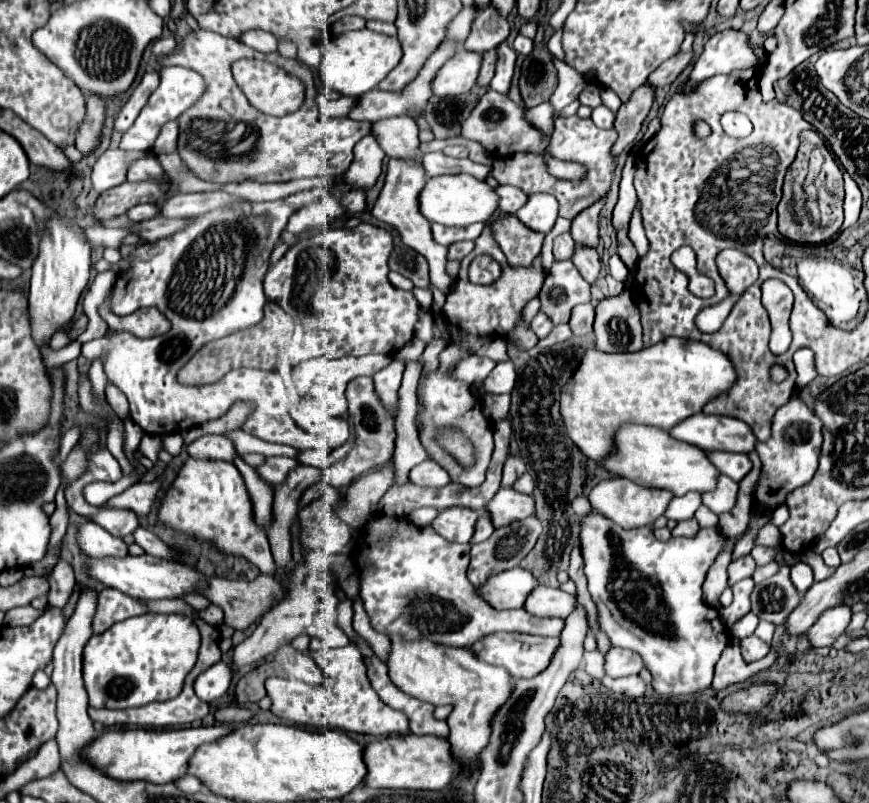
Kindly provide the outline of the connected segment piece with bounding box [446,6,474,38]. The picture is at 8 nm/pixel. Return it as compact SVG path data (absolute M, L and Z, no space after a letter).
M470 6L470 8L464 8L464 10L454 18L454 22L448 26L448 36L446 36L446 38L450 38L450 34L458 34L458 38L468 38L472 20L474 20L474 8L472 8L472 6Z

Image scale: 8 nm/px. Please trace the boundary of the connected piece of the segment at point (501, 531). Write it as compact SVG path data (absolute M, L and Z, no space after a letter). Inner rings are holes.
M530 516L526 520L520 520L520 522L512 522L508 526L502 526L498 530L494 530L494 534L484 540L484 542L478 542L478 544L472 544L472 560L470 560L470 568L468 568L468 580L480 588L486 584L486 580L502 570L508 570L508 568L514 568L518 566L526 554L534 548L538 536L542 532L542 526L538 522L536 516Z

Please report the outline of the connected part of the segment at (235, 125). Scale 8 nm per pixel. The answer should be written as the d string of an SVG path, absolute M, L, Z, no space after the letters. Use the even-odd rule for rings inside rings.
M204 28L192 30L188 36L184 36L182 48L176 48L174 54L168 54L166 58L162 58L160 66L186 66L186 68L198 70L206 78L206 96L202 96L202 102L198 102L198 106L192 106L190 110L186 110L186 114L182 114L182 118L180 118L180 136L178 136L178 150L176 150L180 154L182 162L194 174L198 174L198 178L202 178L202 180L226 184L226 182L242 182L242 180L288 182L294 178L340 176L348 170L348 166L354 158L352 150L354 150L356 142L371 132L370 122L354 122L350 118L328 118L318 112L318 106L312 100L312 90L310 90L314 76L312 76L312 70L304 62L284 58L280 52L262 54L262 52L238 42L236 38L228 38L228 36L216 34L212 30L204 30ZM236 56L238 58L262 58L262 60L280 64L286 72L296 74L306 86L306 100L300 106L300 110L286 114L282 118L266 116L266 114L258 112L248 102L248 98L244 96L244 92L240 90L240 86L236 84L236 80L232 76L232 64L234 64Z

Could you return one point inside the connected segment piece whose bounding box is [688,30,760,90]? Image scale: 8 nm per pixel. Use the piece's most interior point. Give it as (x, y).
(728, 50)

